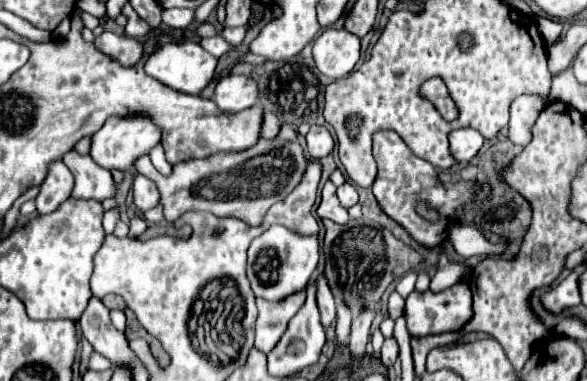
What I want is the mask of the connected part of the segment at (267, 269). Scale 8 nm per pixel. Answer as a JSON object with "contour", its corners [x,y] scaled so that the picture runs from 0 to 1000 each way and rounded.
{"contour":[[[463,591],[422,654],[422,732],[433,774],[474,790],[518,759],[542,696],[542,675],[542,617],[514,617],[480,591]]]}

